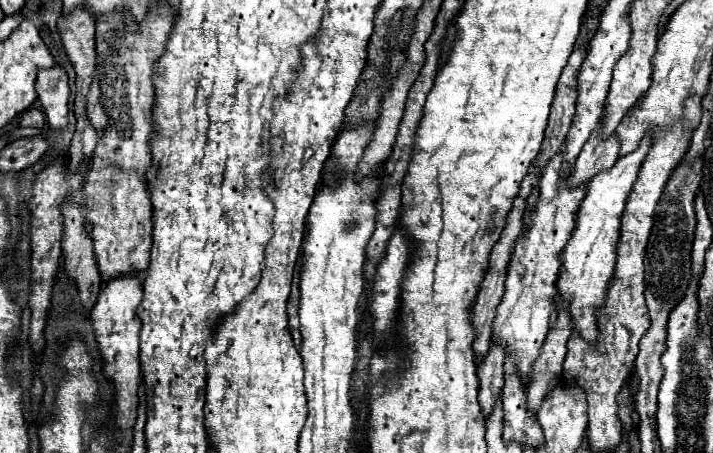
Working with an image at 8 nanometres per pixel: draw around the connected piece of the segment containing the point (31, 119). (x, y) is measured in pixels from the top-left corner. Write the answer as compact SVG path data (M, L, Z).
M28 108L26 112L22 112L20 118L20 126L32 126L32 128L42 128L44 126L44 114L40 108Z

